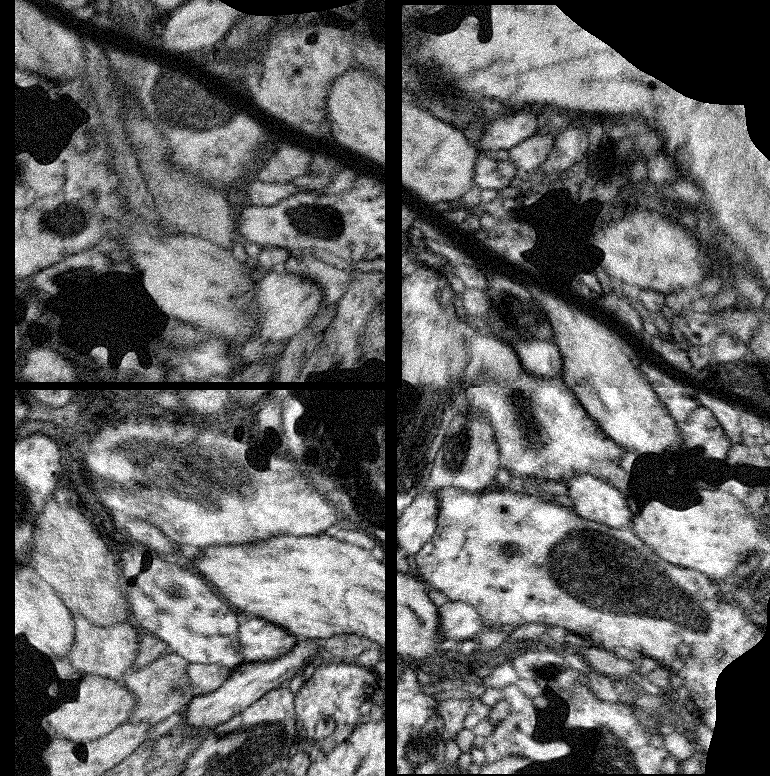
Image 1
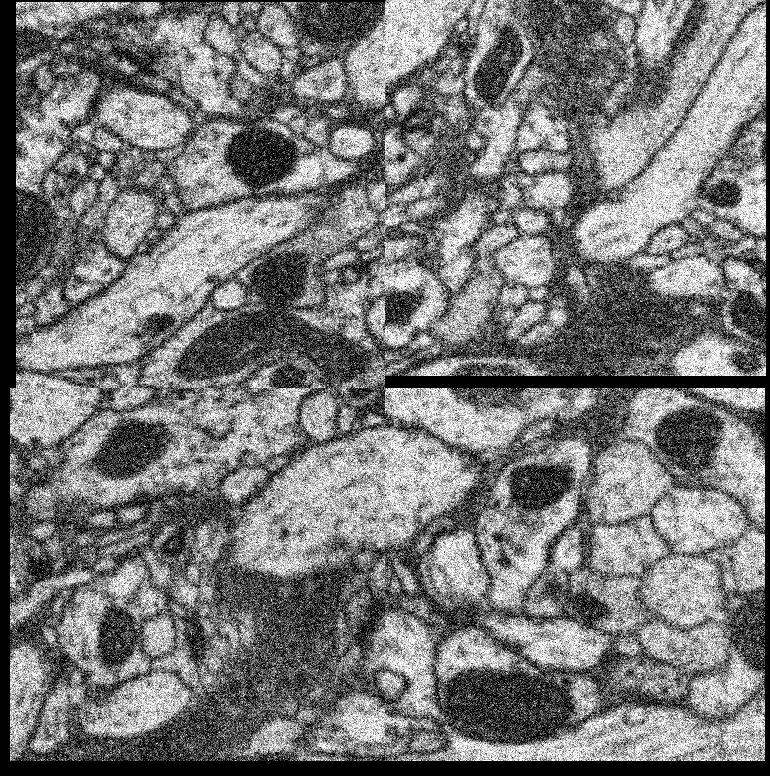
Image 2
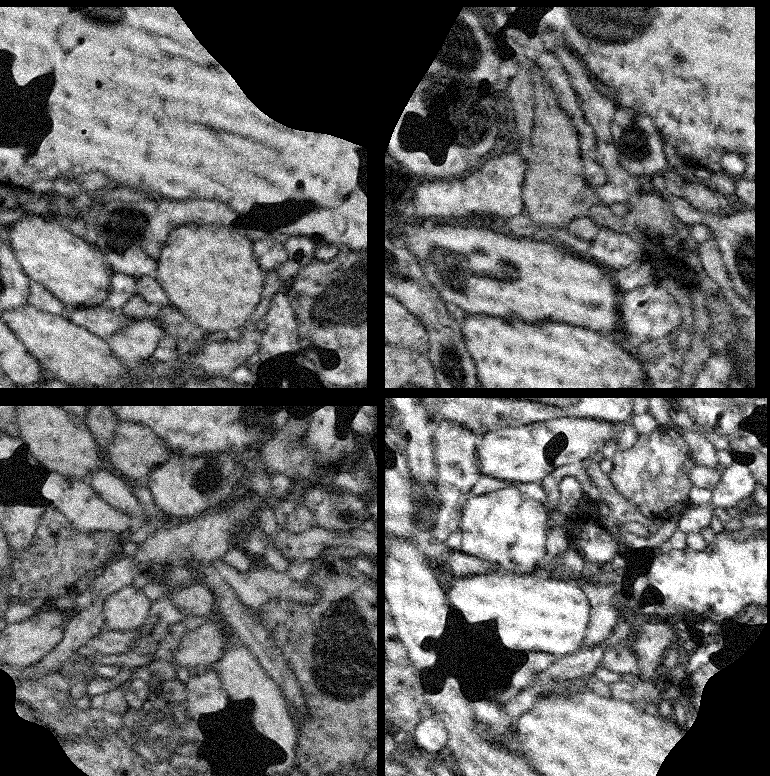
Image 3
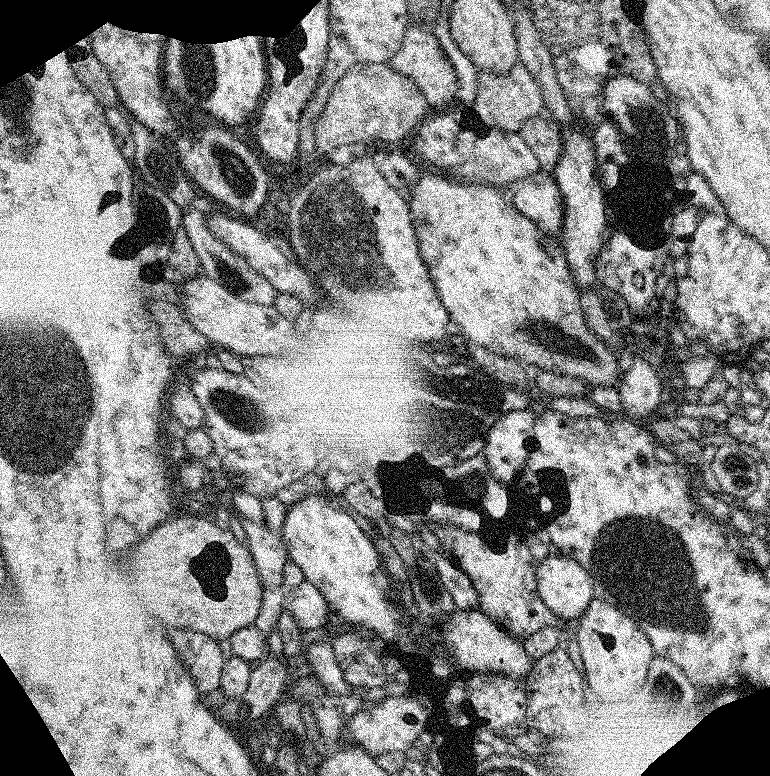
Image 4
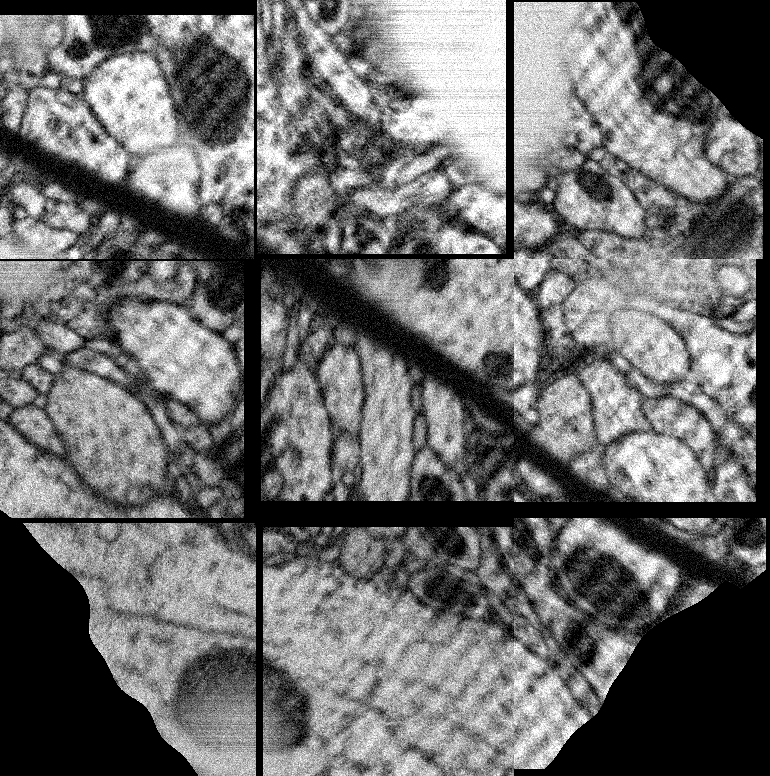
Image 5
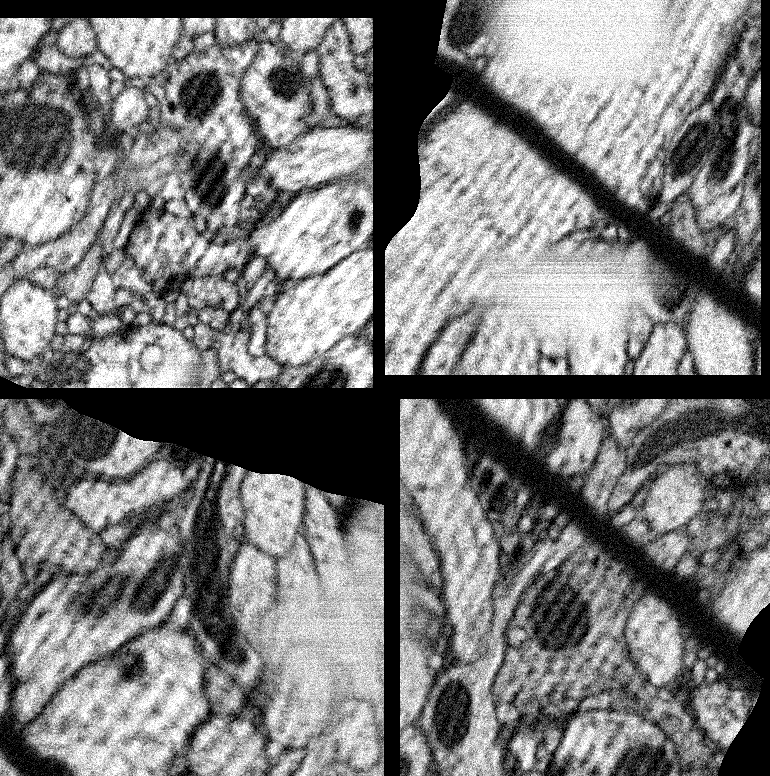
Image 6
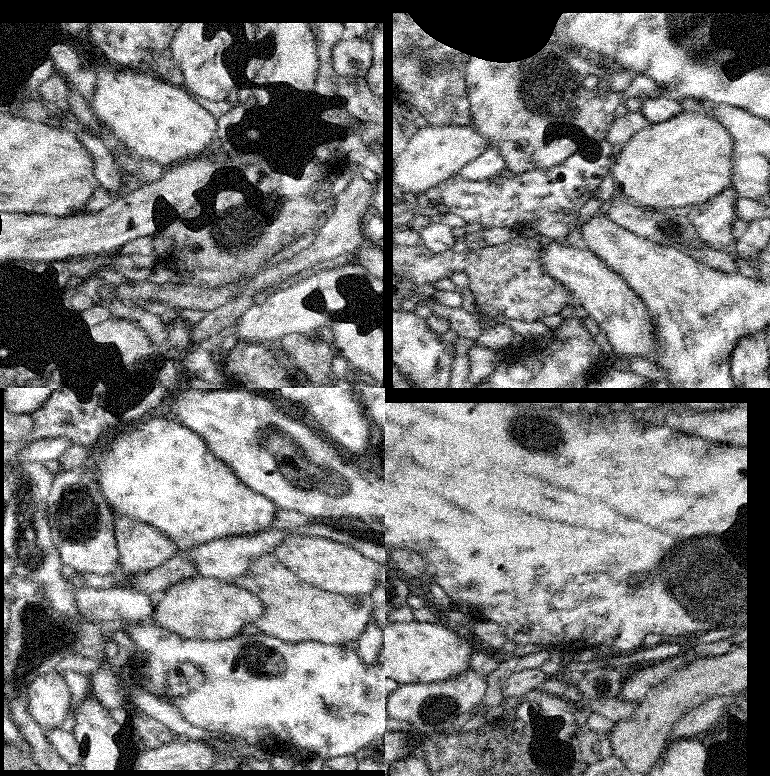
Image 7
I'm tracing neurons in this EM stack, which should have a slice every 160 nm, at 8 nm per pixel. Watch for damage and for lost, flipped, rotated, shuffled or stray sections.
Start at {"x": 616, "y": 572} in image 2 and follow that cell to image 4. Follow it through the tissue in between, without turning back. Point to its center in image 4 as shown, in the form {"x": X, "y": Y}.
{"x": 421, "y": 57}

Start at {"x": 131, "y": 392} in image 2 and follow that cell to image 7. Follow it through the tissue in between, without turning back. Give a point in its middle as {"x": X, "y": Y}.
{"x": 213, "y": 52}

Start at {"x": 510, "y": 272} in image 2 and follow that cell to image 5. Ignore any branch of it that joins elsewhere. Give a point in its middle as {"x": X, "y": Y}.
{"x": 341, "y": 378}

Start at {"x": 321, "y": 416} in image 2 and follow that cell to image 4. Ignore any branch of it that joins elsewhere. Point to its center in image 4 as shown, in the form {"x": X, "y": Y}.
{"x": 510, "y": 438}

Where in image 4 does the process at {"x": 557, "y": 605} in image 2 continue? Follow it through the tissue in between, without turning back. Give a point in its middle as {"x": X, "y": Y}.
{"x": 543, "y": 136}

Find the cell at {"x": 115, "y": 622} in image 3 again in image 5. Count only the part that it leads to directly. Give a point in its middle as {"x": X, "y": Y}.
{"x": 592, "y": 198}

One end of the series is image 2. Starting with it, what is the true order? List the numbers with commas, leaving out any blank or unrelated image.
2, 1, 4, 5, 6, 3, 7

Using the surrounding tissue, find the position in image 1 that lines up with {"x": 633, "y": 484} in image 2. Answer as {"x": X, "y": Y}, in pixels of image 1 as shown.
{"x": 79, "y": 581}

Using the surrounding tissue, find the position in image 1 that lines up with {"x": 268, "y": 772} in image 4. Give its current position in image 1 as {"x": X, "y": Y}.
{"x": 628, "y": 150}

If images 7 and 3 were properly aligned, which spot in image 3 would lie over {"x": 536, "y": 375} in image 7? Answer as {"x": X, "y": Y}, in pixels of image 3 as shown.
{"x": 585, "y": 536}

